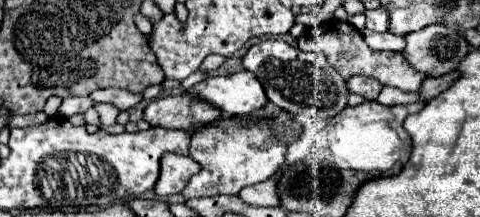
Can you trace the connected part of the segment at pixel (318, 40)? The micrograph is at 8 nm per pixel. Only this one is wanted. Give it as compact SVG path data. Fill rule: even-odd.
M328 20L324 24L308 30L304 36L298 38L298 48L300 50L318 50L318 52L324 52L326 60L344 78L350 78L350 76L368 76L368 78L376 78L382 86L394 86L394 88L400 88L404 92L418 92L422 80L426 78L424 74L418 74L416 70L410 70L410 66L406 66L406 60L402 58L400 52L370 50L368 44L364 42L362 34L352 24L348 24L348 22Z

